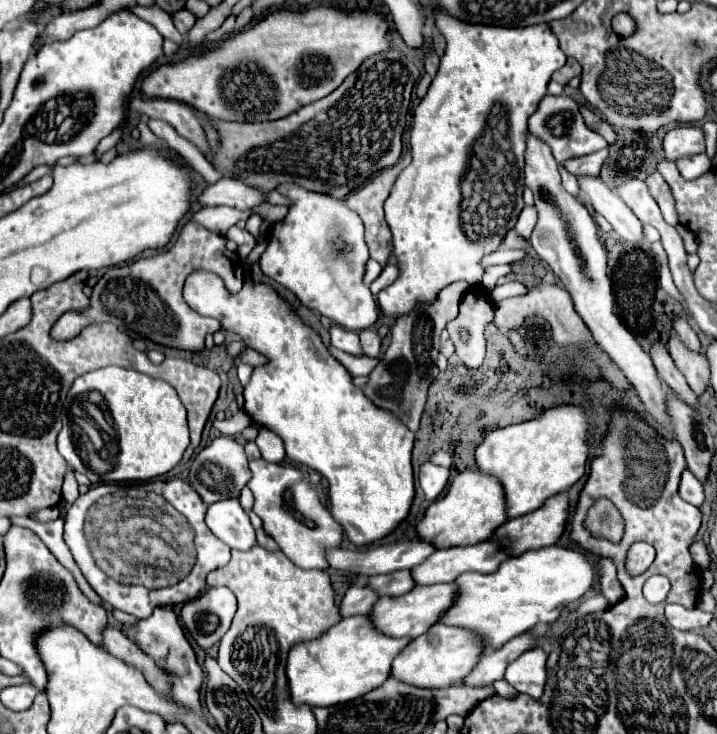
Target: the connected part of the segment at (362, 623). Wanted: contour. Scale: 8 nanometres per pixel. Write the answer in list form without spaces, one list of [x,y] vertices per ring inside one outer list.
[[[349,616],[327,630],[321,638],[297,644],[287,660],[291,700],[309,706],[333,706],[359,698],[383,684],[391,676],[393,658],[411,642],[409,636],[393,638],[381,634],[371,618]]]

